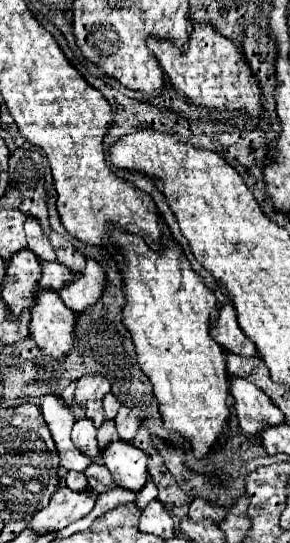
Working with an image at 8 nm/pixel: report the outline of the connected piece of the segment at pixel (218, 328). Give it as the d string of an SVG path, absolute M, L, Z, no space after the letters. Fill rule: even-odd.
M225 304L219 310L219 320L211 328L211 336L227 352L233 352L233 354L239 354L239 356L257 356L255 344L251 344L251 340L239 328L233 304Z

